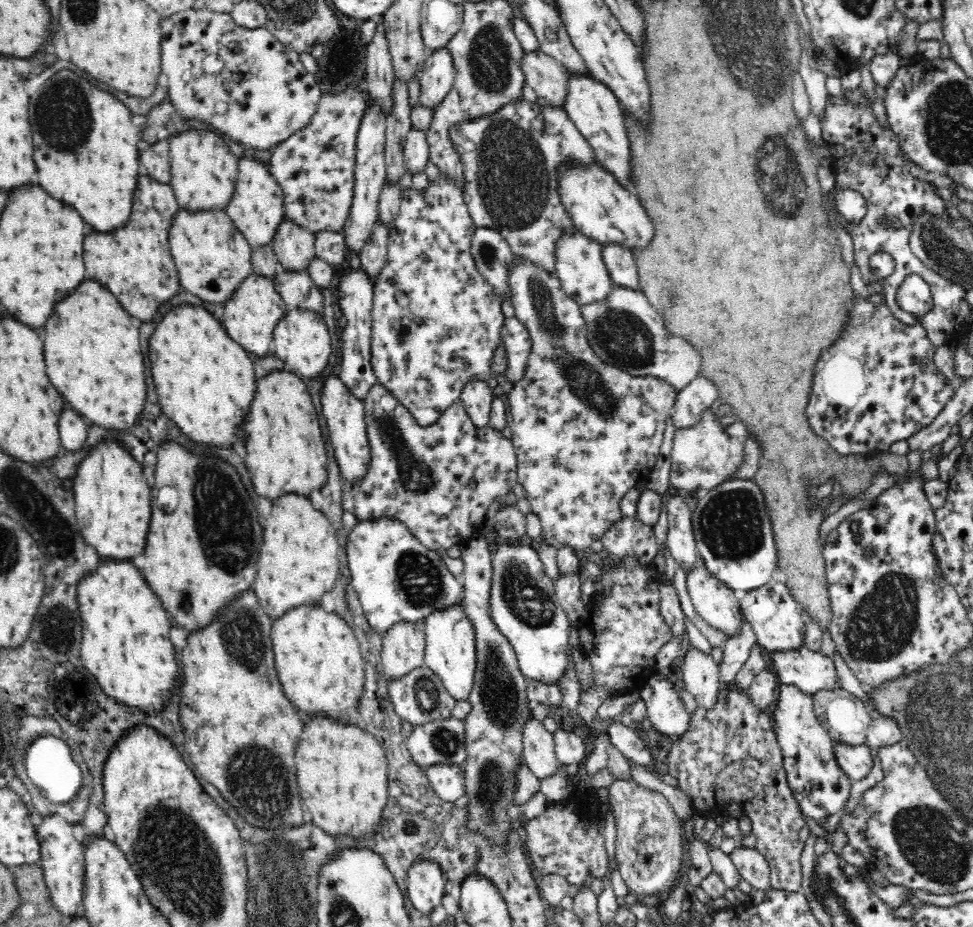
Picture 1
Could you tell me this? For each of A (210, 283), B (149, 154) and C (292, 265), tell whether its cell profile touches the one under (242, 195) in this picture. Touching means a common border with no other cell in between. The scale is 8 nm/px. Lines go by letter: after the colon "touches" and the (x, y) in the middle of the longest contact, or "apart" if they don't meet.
A: touches (238, 229)
B: apart
C: touches (276, 231)

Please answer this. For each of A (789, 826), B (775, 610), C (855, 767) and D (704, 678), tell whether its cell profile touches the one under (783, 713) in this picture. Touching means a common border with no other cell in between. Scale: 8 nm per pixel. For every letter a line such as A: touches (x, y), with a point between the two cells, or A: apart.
A: touches (785, 773)
B: apart
C: touches (839, 764)
D: apart

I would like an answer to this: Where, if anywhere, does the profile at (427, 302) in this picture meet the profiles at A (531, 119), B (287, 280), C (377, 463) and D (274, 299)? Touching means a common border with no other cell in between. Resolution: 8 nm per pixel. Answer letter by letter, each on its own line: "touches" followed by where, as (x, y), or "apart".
A: touches (469, 210)
B: apart
C: touches (409, 411)
D: apart

